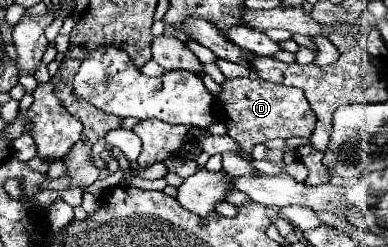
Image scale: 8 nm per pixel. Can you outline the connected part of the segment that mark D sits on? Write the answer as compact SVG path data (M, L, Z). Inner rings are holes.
M260 77L228 79L222 83L222 91L216 99L216 115L228 127L228 135L250 155L252 147L266 139L288 139L288 137L310 137L316 127L314 111L304 97L302 89L284 87Z

